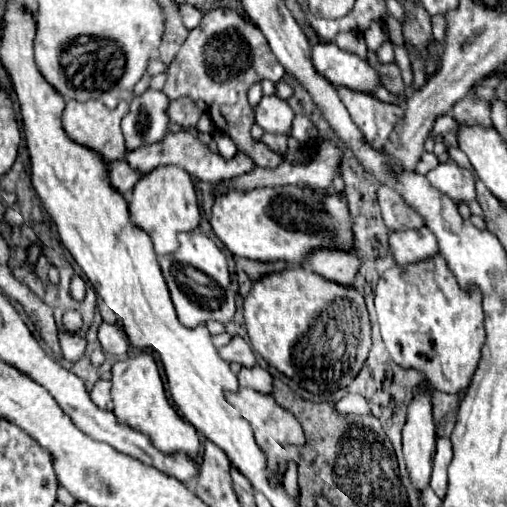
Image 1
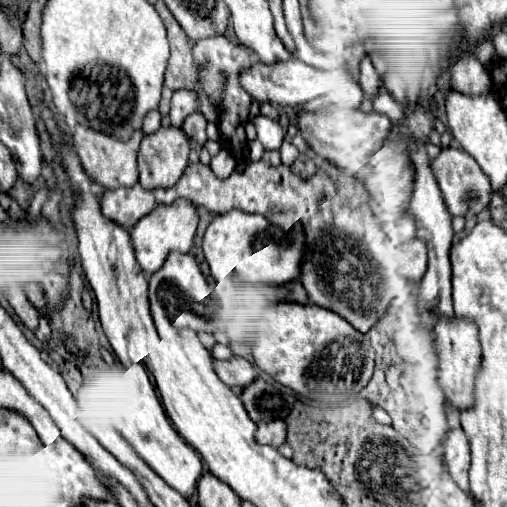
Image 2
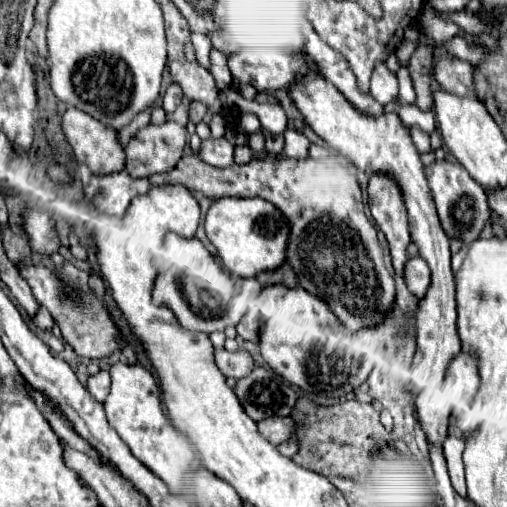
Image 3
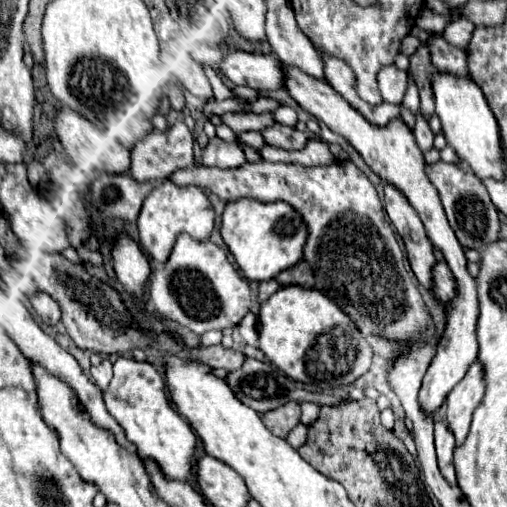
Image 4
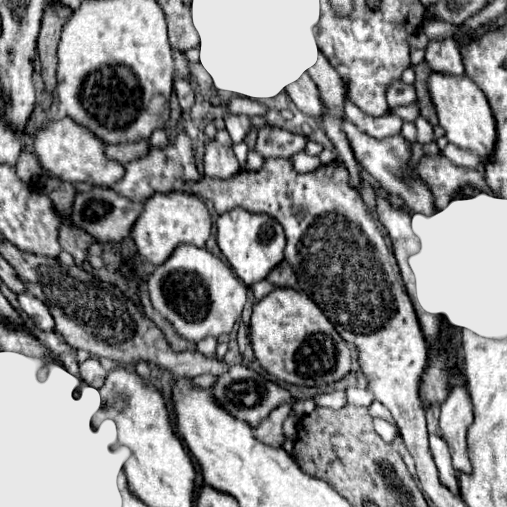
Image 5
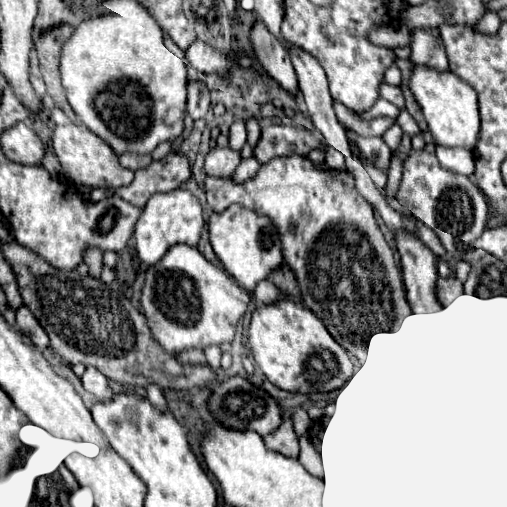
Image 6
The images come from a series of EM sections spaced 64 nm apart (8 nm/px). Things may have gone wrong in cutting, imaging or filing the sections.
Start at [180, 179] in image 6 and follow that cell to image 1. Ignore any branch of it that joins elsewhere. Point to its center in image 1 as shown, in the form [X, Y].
[144, 125]

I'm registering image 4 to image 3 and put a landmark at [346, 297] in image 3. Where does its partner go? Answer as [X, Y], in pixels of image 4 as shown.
[366, 295]

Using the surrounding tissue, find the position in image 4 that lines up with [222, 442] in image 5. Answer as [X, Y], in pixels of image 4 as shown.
[228, 426]

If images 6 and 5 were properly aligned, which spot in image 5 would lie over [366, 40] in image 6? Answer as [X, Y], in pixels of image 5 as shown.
[384, 50]

